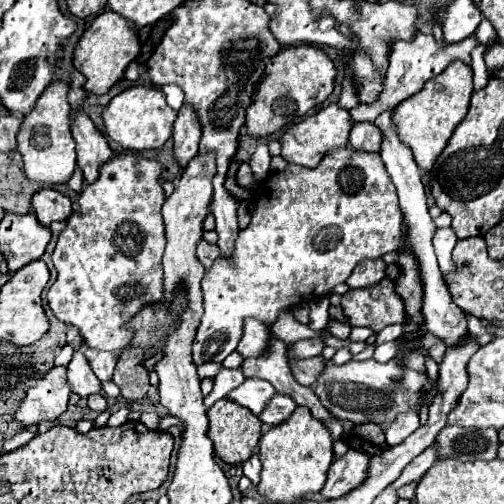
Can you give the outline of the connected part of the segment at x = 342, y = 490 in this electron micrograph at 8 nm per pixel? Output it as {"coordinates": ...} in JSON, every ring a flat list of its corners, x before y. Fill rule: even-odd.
{"coordinates":[[349,449,343,457,333,461,327,475,327,483,321,489,321,495,325,495,327,499,347,495,367,479,367,469,369,469,369,457,361,451]]}

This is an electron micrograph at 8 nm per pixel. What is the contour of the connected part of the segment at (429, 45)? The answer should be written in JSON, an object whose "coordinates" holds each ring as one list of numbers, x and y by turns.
{"coordinates":[[417,33,419,37,415,37,413,41,395,41,391,47,391,57,389,57,389,69,387,69,387,79,383,85,381,95,377,97,377,101,373,101,371,105,361,103,359,107,351,109,351,117,353,121,375,121,383,111,397,107,401,101,409,99,411,95,419,93,425,85,425,81,429,81,431,77,437,77,439,73,443,73,453,61,463,61,465,65,471,65,471,51,479,45,475,35,469,35,467,39,459,41,459,43,445,43,445,41,437,41,433,35,427,33]]}

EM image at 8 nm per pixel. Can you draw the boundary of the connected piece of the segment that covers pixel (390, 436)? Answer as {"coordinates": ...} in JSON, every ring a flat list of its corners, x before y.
{"coordinates":[[409,411,409,413,401,413,393,423,391,427,385,431,385,439,387,443,393,447,393,445,399,445,405,437,409,437,415,429,419,429,419,415,415,411]]}

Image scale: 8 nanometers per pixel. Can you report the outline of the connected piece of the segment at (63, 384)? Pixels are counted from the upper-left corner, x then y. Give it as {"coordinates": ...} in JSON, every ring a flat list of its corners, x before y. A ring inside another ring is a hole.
{"coordinates":[[53,367,43,381,27,391,15,419,23,425,37,425,41,421,55,421,69,403,71,385,67,381,67,367]]}

